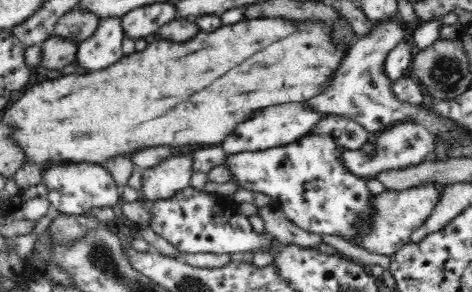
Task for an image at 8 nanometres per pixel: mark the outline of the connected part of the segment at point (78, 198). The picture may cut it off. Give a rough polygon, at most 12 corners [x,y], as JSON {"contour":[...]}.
{"contour":[[48,160],[41,182],[60,213],[118,206],[104,165]]}

